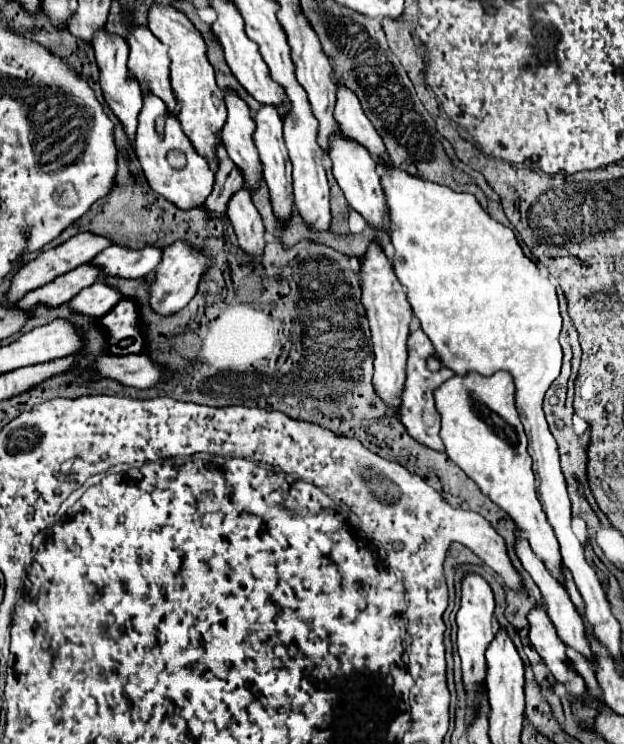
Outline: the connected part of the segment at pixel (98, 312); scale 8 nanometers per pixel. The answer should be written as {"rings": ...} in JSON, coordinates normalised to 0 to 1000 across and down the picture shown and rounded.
{"rings":[[[157,375],[151,383],[131,388],[115,405],[112,413],[125,421],[138,421],[138,423],[151,423],[151,426],[167,426],[189,405],[196,402],[196,394],[173,383],[170,378]]]}

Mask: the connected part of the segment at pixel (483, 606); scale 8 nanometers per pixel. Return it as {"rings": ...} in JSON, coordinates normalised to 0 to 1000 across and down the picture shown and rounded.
{"rings":[[[747,770],[740,776],[740,802],[737,802],[737,819],[731,827],[731,840],[734,840],[734,880],[740,886],[740,915],[747,923],[747,931],[753,934],[753,950],[763,950],[763,931],[766,921],[776,918],[779,913],[779,886],[776,875],[779,867],[785,864],[785,856],[795,851],[795,832],[792,832],[792,797],[782,781],[766,773],[766,770]]]}

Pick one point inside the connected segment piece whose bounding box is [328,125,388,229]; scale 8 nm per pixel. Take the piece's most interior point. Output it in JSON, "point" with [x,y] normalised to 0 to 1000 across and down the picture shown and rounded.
{"point":[567,227]}

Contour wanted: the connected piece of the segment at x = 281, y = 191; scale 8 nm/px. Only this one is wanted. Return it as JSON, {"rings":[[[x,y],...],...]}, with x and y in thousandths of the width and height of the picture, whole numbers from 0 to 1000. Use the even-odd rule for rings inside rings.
{"rings":[[[417,141],[417,147],[407,155],[407,165],[410,165],[410,176],[407,176],[407,192],[413,198],[417,206],[417,216],[423,224],[423,241],[429,246],[433,254],[433,267],[436,267],[436,278],[439,286],[449,297],[458,297],[465,292],[468,284],[468,267],[462,265],[465,254],[468,254],[468,222],[465,222],[465,211],[462,211],[462,200],[455,195],[452,187],[452,160],[446,155],[446,147],[439,141]]]}

